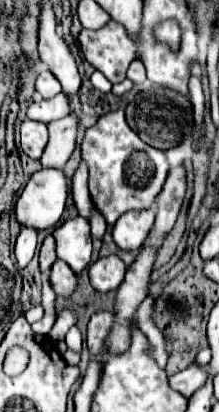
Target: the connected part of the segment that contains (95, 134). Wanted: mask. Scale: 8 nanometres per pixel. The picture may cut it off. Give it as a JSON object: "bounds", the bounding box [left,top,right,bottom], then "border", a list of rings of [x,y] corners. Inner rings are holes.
{"bounds":[81,111,169,225],"border":[[[109,111],[85,131],[81,155],[89,165],[89,193],[109,225],[131,209],[149,209],[165,183],[169,163],[163,151],[145,145],[125,121],[125,111]]]}

